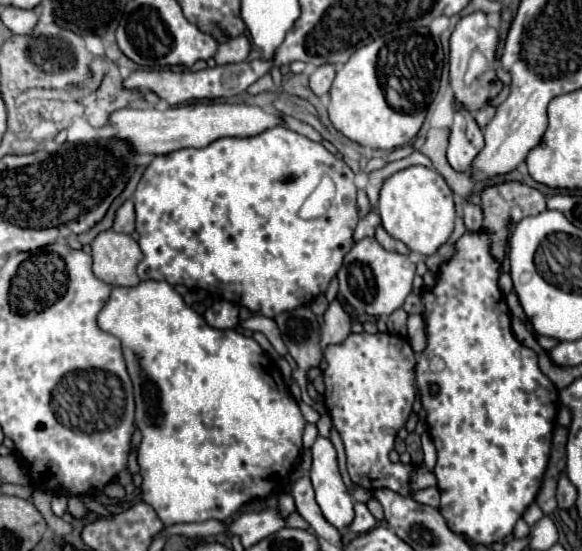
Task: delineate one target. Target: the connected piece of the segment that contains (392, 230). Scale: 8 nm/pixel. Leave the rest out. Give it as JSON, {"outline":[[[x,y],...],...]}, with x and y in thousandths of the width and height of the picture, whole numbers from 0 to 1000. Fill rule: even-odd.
{"outline":[[[704,301],[670,319],[653,345],[649,385],[660,417],[674,432],[691,436],[708,457],[732,465],[746,461],[773,432],[784,396],[777,345],[746,305],[732,301]]]}

